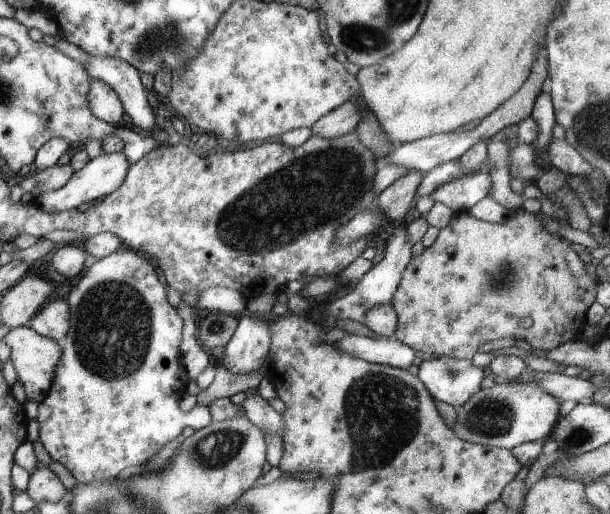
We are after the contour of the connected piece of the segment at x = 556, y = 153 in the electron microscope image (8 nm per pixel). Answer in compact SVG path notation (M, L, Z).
M552 140L546 153L549 155L550 165L563 171L567 176L586 176L594 171L592 164L588 163L566 140Z

